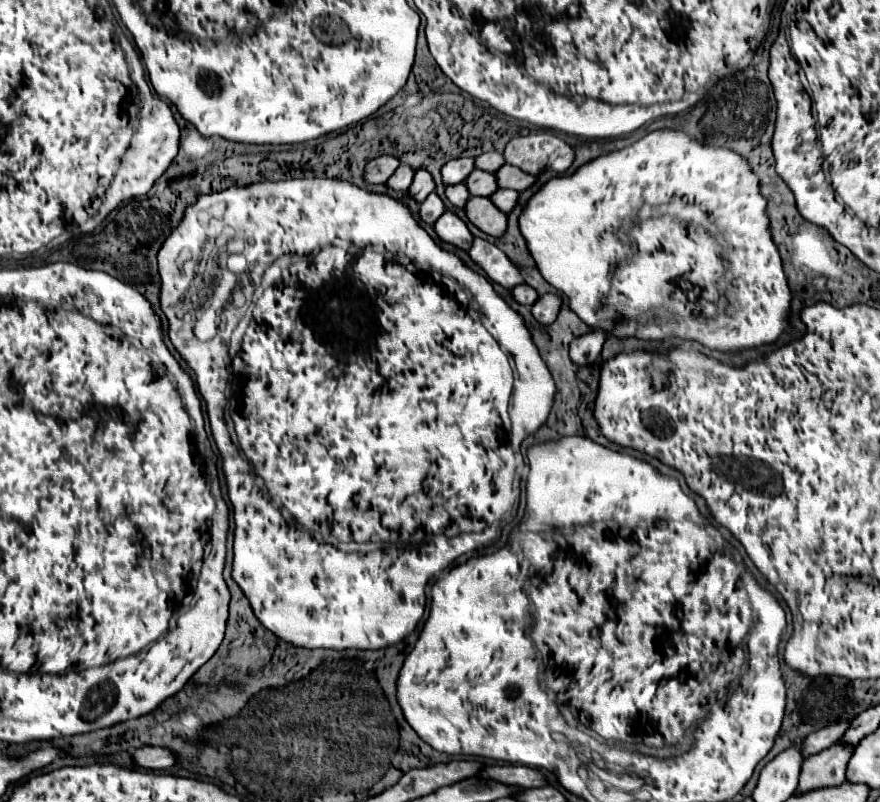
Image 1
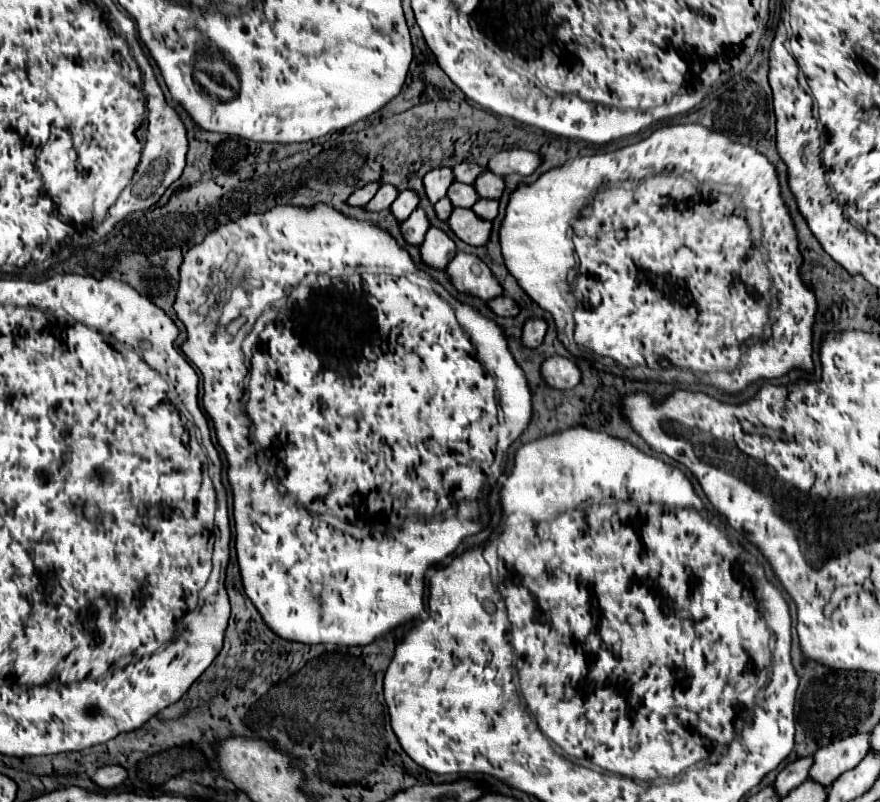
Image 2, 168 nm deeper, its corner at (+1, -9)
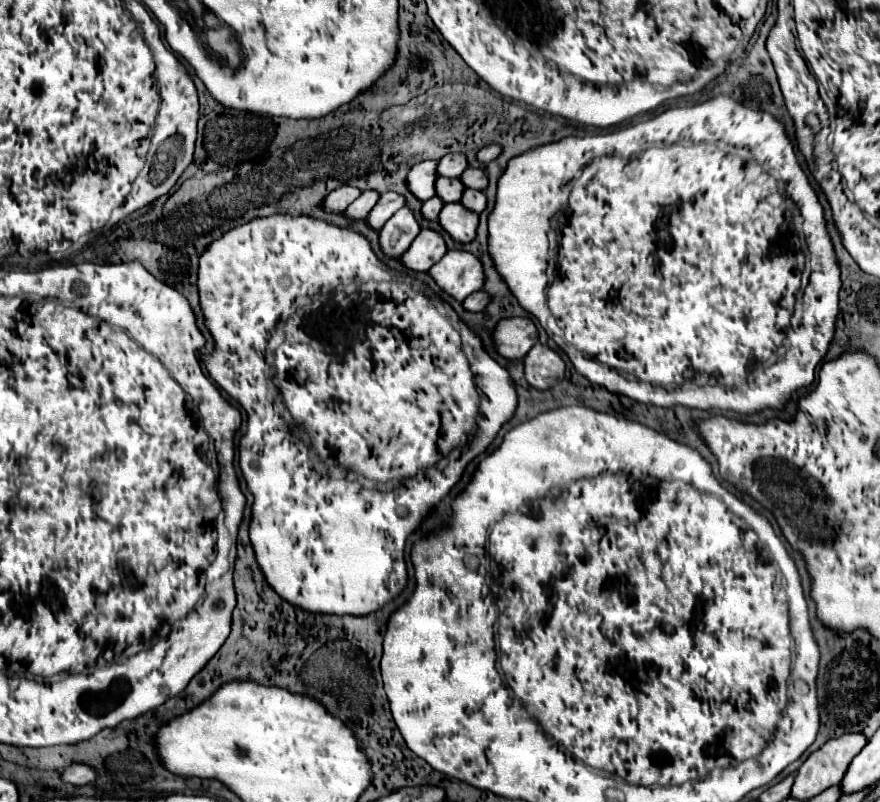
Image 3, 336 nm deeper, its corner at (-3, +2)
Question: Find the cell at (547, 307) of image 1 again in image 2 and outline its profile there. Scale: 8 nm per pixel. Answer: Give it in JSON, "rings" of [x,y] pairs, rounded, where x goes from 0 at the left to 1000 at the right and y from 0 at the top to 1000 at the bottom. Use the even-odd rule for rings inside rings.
{"rings":[[[600,398],[593,408],[593,430],[598,435],[609,435],[620,415],[620,403],[616,398]]]}

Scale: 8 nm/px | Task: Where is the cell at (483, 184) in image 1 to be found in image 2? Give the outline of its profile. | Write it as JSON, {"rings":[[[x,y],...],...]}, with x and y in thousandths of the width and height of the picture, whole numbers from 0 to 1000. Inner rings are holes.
{"rings":[[[514,228],[509,233],[509,248],[514,258],[536,258],[541,253],[541,238],[536,238],[536,231],[525,231],[525,228]]]}

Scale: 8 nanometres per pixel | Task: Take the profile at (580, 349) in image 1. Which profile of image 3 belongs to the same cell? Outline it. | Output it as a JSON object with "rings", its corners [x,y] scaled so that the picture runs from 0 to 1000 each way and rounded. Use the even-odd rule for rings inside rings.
{"rings":[[[609,429],[600,439],[600,444],[595,446],[595,456],[600,479],[605,479],[611,486],[627,484],[643,469],[643,454],[639,444],[618,429]]]}

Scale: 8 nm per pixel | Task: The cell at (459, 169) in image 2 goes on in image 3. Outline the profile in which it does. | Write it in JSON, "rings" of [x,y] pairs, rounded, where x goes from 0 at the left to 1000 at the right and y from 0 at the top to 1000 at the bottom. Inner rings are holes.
{"rings":[[[514,190],[509,195],[505,195],[498,204],[498,217],[500,219],[509,219],[509,222],[523,222],[525,214],[532,209],[532,200],[525,190]]]}

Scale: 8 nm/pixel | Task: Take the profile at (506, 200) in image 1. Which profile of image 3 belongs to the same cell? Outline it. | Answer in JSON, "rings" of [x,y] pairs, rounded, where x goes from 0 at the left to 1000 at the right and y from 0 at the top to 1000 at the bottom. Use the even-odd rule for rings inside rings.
{"rings":[[[532,234],[532,237],[527,237],[527,244],[525,244],[525,249],[523,249],[532,262],[536,262],[536,264],[550,264],[552,262],[552,254],[555,254],[555,249],[552,249],[552,242],[550,239],[545,239],[545,237],[536,237],[536,234]]]}

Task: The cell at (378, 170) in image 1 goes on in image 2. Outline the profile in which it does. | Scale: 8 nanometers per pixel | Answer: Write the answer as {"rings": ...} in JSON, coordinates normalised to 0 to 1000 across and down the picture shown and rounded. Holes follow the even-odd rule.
{"rings":[[[420,228],[418,233],[411,233],[411,236],[407,236],[407,238],[402,238],[398,246],[395,246],[395,256],[400,256],[400,258],[414,258],[423,246],[425,246],[425,241],[430,238],[430,228]]]}

